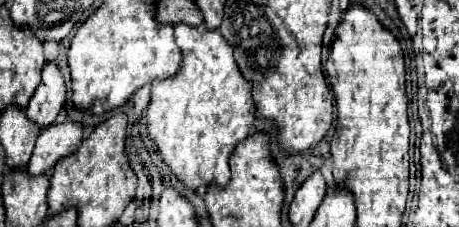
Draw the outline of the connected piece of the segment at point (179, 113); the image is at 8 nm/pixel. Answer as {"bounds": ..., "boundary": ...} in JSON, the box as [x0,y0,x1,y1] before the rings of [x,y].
{"bounds":[147,28,255,190],"boundary":[[[175,28],[175,40],[177,46],[183,52],[181,68],[175,76],[167,80],[155,80],[151,84],[151,102],[147,108],[147,138],[151,138],[157,144],[157,152],[161,154],[163,162],[169,166],[169,170],[185,184],[189,190],[199,190],[201,186],[219,186],[225,188],[227,180],[231,176],[229,172],[229,156],[233,154],[235,146],[243,142],[251,126],[255,122],[255,104],[251,100],[251,86],[247,80],[243,80],[231,46],[225,44],[223,36],[219,32],[205,32],[203,28]]]}

